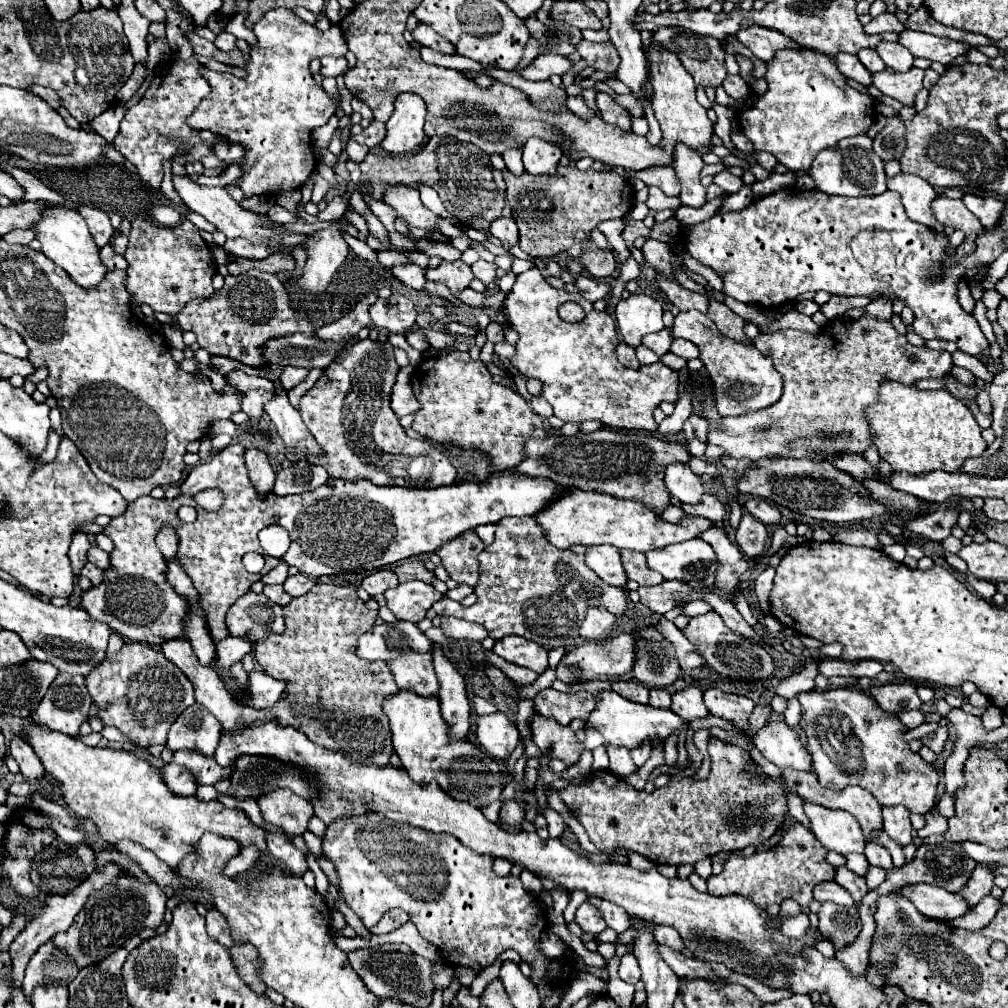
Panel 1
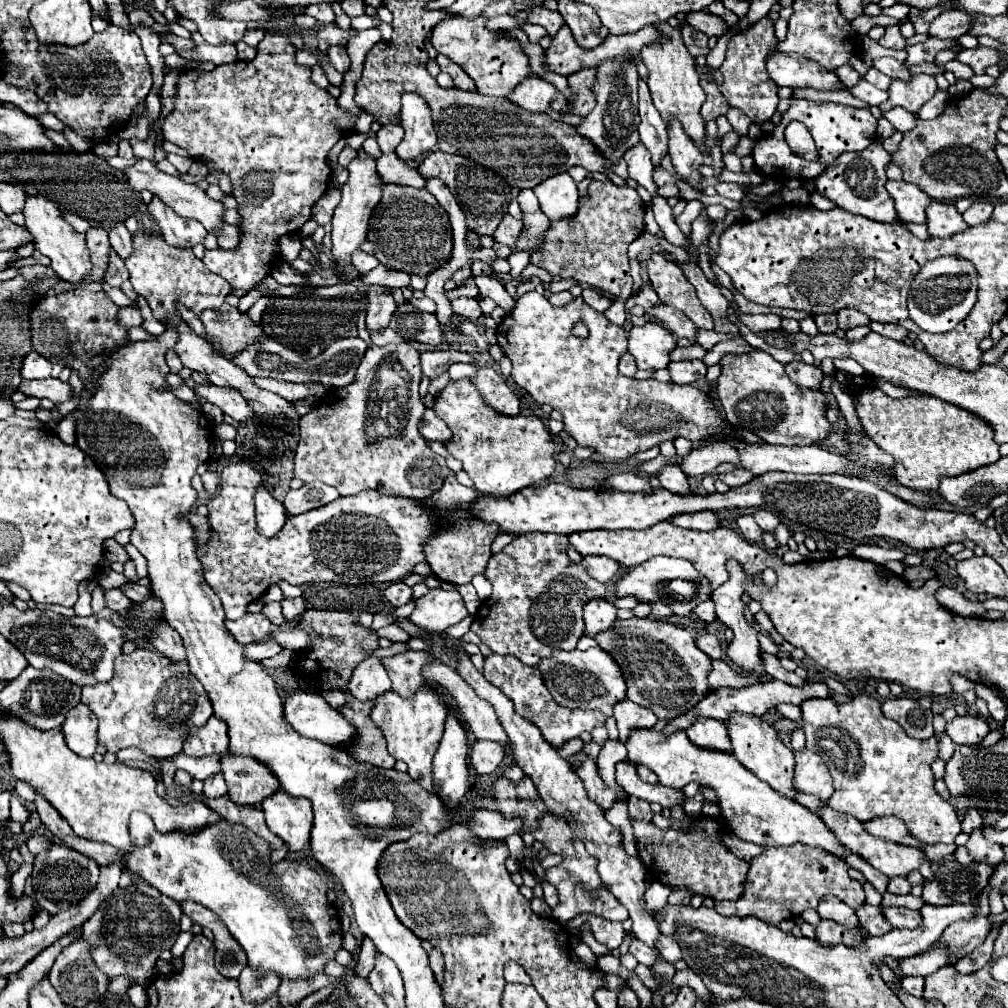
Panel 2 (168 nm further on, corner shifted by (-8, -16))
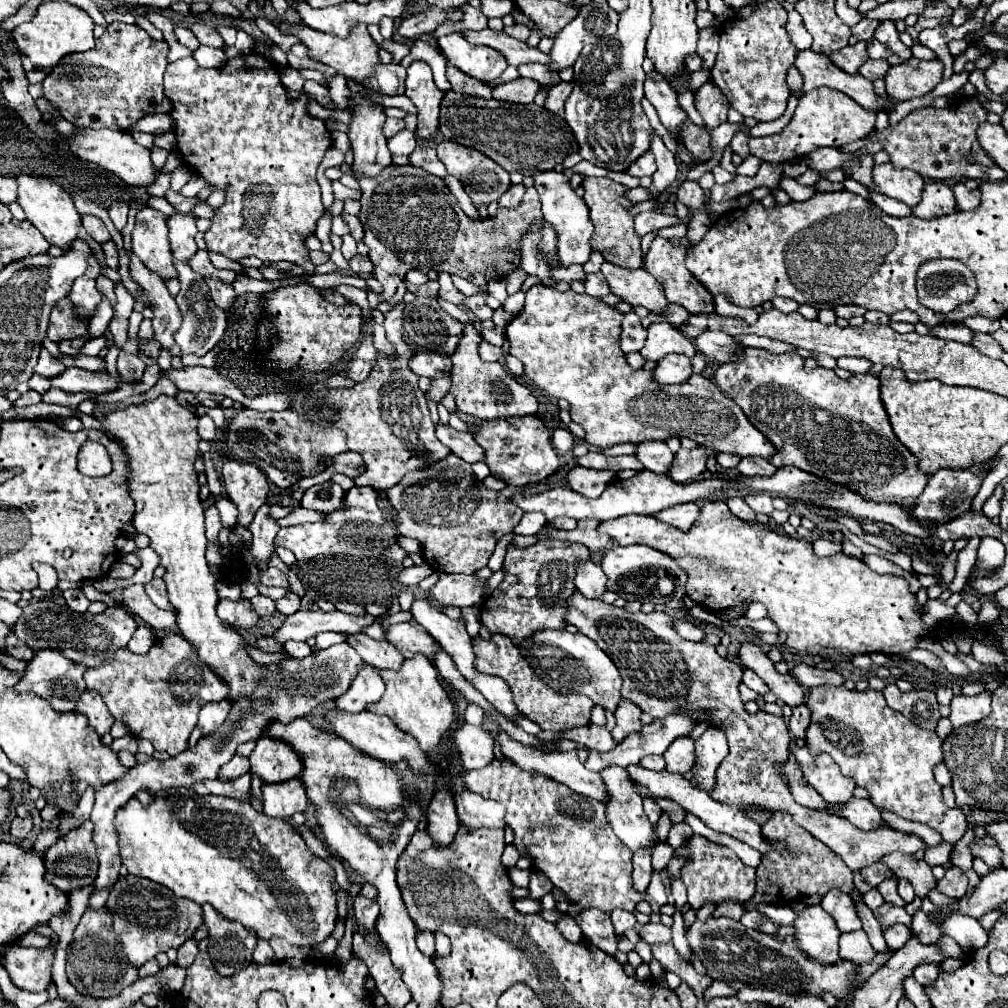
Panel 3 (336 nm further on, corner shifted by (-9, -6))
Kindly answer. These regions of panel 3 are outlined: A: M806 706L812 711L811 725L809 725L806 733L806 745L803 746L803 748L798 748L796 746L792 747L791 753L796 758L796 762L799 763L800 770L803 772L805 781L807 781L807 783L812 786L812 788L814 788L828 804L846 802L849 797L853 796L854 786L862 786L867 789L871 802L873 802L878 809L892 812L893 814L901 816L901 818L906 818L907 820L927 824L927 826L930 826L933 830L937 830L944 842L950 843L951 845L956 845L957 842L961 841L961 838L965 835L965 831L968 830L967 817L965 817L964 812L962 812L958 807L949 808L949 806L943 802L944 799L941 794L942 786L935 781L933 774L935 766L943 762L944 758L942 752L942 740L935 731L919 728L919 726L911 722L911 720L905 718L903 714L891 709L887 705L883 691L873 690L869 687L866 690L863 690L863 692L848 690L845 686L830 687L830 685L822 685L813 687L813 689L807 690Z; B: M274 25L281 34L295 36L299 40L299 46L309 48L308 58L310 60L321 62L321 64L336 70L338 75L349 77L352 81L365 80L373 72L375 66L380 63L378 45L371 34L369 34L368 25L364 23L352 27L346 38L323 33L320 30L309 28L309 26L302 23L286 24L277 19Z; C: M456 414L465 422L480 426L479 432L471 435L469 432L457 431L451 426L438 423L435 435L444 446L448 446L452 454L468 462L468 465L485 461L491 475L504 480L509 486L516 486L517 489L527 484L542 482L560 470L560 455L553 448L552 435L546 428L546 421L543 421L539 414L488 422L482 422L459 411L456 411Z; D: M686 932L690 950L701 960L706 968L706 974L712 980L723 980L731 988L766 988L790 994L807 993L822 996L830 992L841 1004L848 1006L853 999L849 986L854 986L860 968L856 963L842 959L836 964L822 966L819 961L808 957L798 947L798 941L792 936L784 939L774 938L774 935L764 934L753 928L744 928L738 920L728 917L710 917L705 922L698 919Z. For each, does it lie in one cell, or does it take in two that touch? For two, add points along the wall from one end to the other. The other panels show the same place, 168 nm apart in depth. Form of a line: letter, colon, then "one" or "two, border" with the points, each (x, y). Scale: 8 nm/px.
A: two, border (807, 745), (814, 753), (825, 752), (840, 771), (856, 784)
B: one
C: two, border (474, 435), (474, 439), (483, 451), (484, 460)
D: one

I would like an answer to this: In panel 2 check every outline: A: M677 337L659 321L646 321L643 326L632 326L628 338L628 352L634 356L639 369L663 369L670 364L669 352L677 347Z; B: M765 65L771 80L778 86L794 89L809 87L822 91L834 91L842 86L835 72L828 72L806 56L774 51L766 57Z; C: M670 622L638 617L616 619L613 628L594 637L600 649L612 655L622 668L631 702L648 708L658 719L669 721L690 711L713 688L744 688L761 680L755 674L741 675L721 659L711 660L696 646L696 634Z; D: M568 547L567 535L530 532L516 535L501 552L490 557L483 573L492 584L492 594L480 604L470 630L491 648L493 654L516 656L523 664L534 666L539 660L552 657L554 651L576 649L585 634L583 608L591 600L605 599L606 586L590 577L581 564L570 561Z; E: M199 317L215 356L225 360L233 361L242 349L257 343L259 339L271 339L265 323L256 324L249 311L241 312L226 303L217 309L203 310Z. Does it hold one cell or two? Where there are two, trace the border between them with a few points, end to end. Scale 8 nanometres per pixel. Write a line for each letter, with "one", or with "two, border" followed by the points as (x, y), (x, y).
A: one
B: one
C: two, border (711, 660), (706, 680), (713, 687)
D: one
E: one

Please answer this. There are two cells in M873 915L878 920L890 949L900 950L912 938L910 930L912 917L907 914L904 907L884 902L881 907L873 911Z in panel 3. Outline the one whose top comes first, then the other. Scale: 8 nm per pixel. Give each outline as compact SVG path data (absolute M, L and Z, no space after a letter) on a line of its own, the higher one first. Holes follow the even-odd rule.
M884 902L873 911L873 915L878 920L881 931L888 930L888 927L893 927L897 923L910 926L912 921L912 917L907 914L904 907L894 906L888 902Z
M897 923L893 927L888 927L888 930L884 930L883 937L885 937L888 947L897 951L903 948L905 943L912 938L912 932L910 926Z

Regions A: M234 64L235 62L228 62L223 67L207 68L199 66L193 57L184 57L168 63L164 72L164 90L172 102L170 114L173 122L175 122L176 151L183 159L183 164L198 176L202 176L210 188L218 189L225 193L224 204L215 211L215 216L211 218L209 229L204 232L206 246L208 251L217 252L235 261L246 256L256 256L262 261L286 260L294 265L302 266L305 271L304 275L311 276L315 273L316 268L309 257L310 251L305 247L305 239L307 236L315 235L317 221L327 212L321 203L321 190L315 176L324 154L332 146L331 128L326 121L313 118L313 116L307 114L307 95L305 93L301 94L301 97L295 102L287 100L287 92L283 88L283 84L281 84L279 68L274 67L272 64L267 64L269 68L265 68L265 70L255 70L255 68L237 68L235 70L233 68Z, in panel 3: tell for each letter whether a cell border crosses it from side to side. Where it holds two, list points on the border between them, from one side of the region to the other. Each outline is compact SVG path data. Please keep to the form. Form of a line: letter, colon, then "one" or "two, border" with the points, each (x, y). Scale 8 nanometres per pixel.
A: one

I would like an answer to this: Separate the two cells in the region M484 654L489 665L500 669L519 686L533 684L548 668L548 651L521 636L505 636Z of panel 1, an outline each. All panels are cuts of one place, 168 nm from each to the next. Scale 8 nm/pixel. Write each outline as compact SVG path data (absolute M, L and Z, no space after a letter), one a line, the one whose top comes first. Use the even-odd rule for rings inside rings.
M505 636L495 642L492 650L506 662L529 668L538 675L548 668L548 651L521 636Z
M485 650L484 654L489 665L494 665L496 668L500 669L516 685L531 685L538 678L537 672L534 672L529 668L516 666L515 664L512 664L512 662L506 662L503 658L500 658L498 654L496 655L493 650Z

